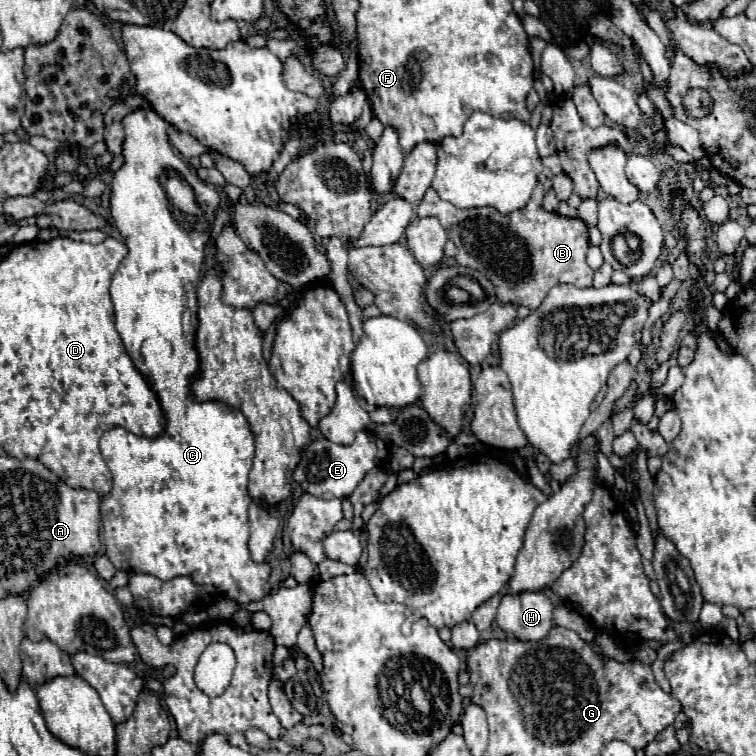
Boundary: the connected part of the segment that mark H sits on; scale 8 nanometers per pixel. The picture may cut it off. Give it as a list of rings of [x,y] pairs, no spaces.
[[[522,592],[518,596],[502,596],[502,602],[498,606],[498,614],[496,614],[496,622],[498,626],[508,632],[514,634],[518,640],[542,640],[548,636],[548,632],[552,630],[552,602],[542,594],[542,592]]]

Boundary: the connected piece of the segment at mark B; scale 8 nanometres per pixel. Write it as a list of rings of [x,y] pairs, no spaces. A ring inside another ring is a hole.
[[[536,184],[530,202],[522,210],[514,210],[510,214],[500,214],[496,208],[490,208],[490,206],[484,206],[480,210],[478,208],[460,210],[460,208],[444,202],[430,188],[424,194],[424,200],[418,204],[416,212],[420,218],[422,216],[434,216],[442,222],[442,226],[448,232],[448,238],[454,240],[454,244],[458,246],[458,254],[456,254],[458,264],[480,270],[482,274],[486,274],[488,280],[494,284],[498,304],[514,304],[514,306],[526,306],[526,308],[534,310],[542,302],[542,296],[546,296],[546,292],[554,284],[568,282],[568,284],[574,284],[578,288],[586,288],[586,286],[592,286],[592,274],[594,274],[594,270],[586,264],[586,252],[590,248],[588,226],[580,218],[566,218],[566,216],[560,216],[556,212],[544,210],[542,198],[544,198],[544,186]],[[520,266],[526,268],[526,276],[516,276],[516,280],[512,280],[512,274]]]

